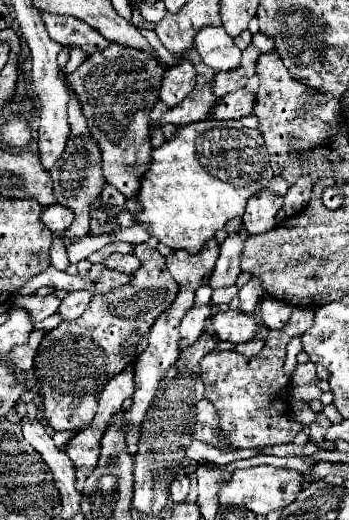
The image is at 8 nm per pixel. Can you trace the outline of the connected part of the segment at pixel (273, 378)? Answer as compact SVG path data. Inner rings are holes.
M292 307L292 317L286 327L270 330L264 349L254 357L242 357L236 351L212 351L200 361L204 397L216 407L220 425L218 439L226 441L232 449L256 449L266 445L290 443L302 423L292 419L290 411L290 375L284 373L286 345L292 337L300 337L312 325L314 311ZM246 415L246 421L240 421Z

